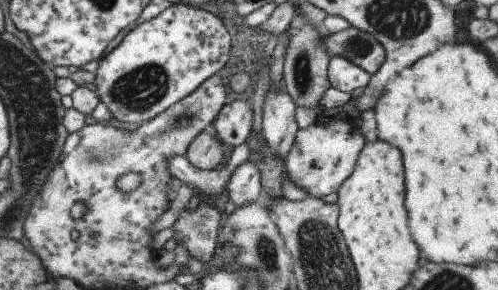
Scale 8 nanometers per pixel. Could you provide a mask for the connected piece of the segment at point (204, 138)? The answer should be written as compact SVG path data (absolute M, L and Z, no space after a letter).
M206 129L197 135L189 144L185 154L187 161L199 171L213 169L223 157L221 143L210 133L210 129Z

